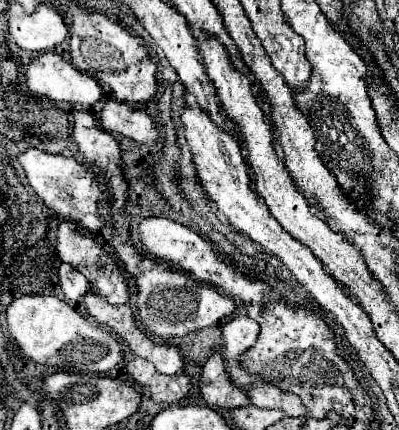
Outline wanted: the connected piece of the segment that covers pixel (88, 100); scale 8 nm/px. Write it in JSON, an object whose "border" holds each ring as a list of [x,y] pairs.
{"border":[[[42,52],[40,58],[32,60],[32,62],[28,64],[26,78],[28,78],[28,88],[30,88],[34,94],[46,96],[46,98],[50,98],[50,100],[54,100],[54,102],[68,102],[91,107],[104,96],[100,84],[98,84],[92,76],[76,70],[70,62],[66,62],[66,60],[64,60],[60,54],[56,54],[56,52]]]}

